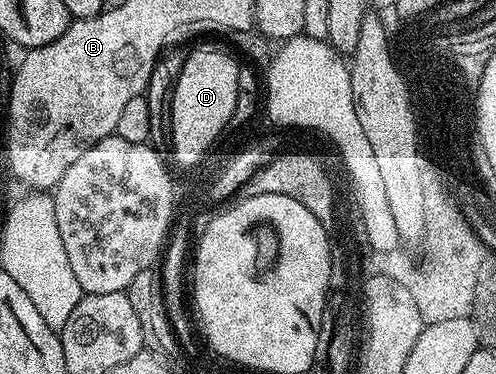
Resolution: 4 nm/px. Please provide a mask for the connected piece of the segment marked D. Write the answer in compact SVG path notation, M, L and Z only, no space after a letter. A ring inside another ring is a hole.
M197 48L186 58L177 76L177 85L171 88L171 156L177 159L179 167L195 167L204 158L205 151L220 138L221 131L229 128L229 120L235 110L241 67L231 53L220 52L217 48Z

